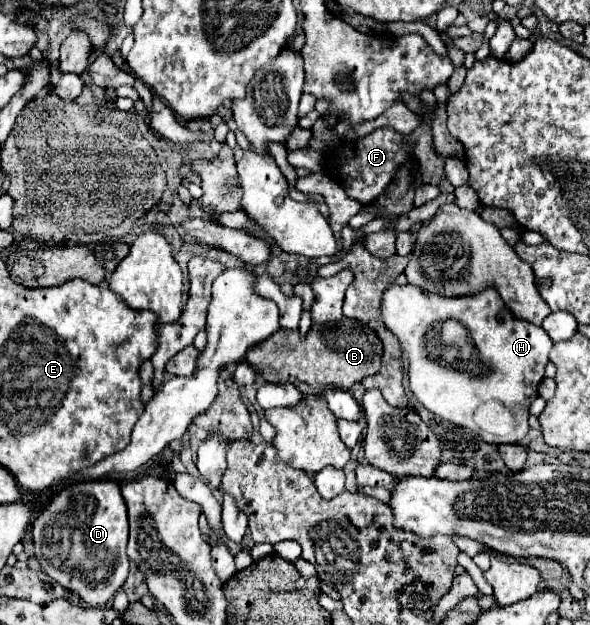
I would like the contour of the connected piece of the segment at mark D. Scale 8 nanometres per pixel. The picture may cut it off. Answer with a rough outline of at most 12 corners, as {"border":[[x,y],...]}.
{"border":[[116,480],[48,498],[30,526],[42,570],[84,604],[126,582]]}

